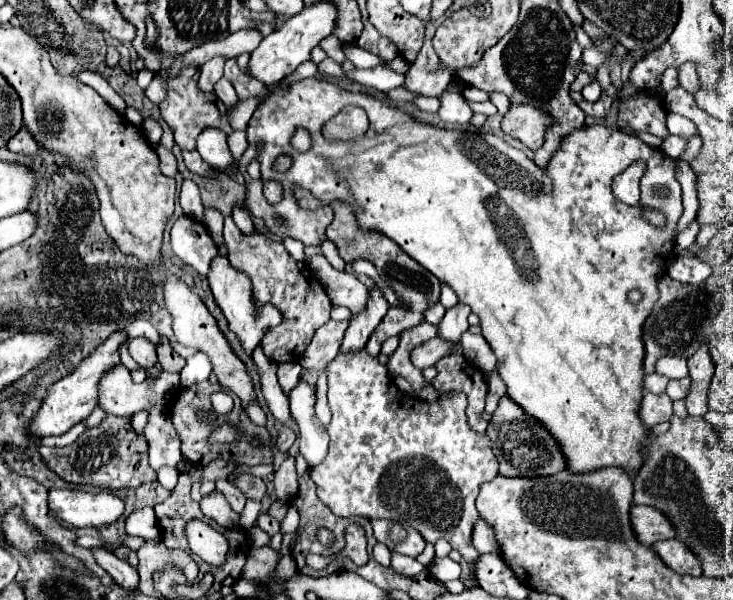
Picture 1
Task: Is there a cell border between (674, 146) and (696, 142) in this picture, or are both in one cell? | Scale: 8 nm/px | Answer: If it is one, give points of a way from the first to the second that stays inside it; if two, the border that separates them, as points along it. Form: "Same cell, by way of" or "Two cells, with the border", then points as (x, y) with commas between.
Two cells, with the border (680, 159), (680, 157), (684, 154), (686, 150), (686, 146), (688, 144), (687, 139)

